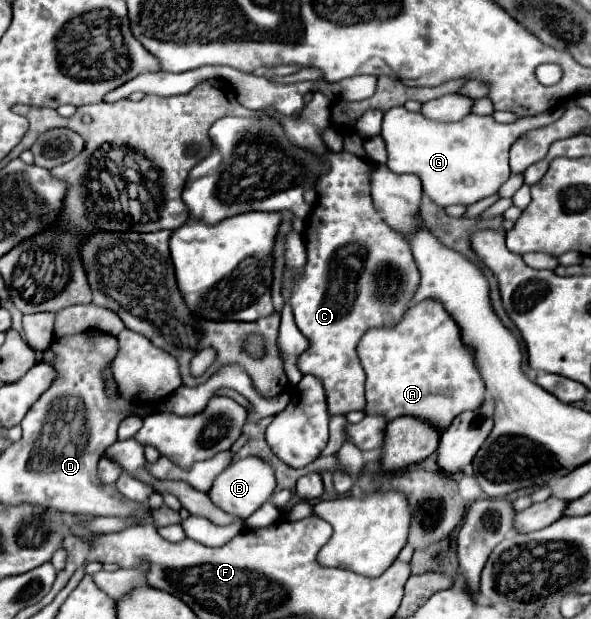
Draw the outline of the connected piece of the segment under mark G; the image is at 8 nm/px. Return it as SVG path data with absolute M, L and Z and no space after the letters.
M406 108L384 112L382 138L388 148L388 168L396 174L414 172L420 176L424 192L440 206L474 204L498 192L508 180L508 150L528 130L548 126L564 114L562 108L532 118L520 118L518 124L500 124L492 116L468 114L460 122L438 122Z

